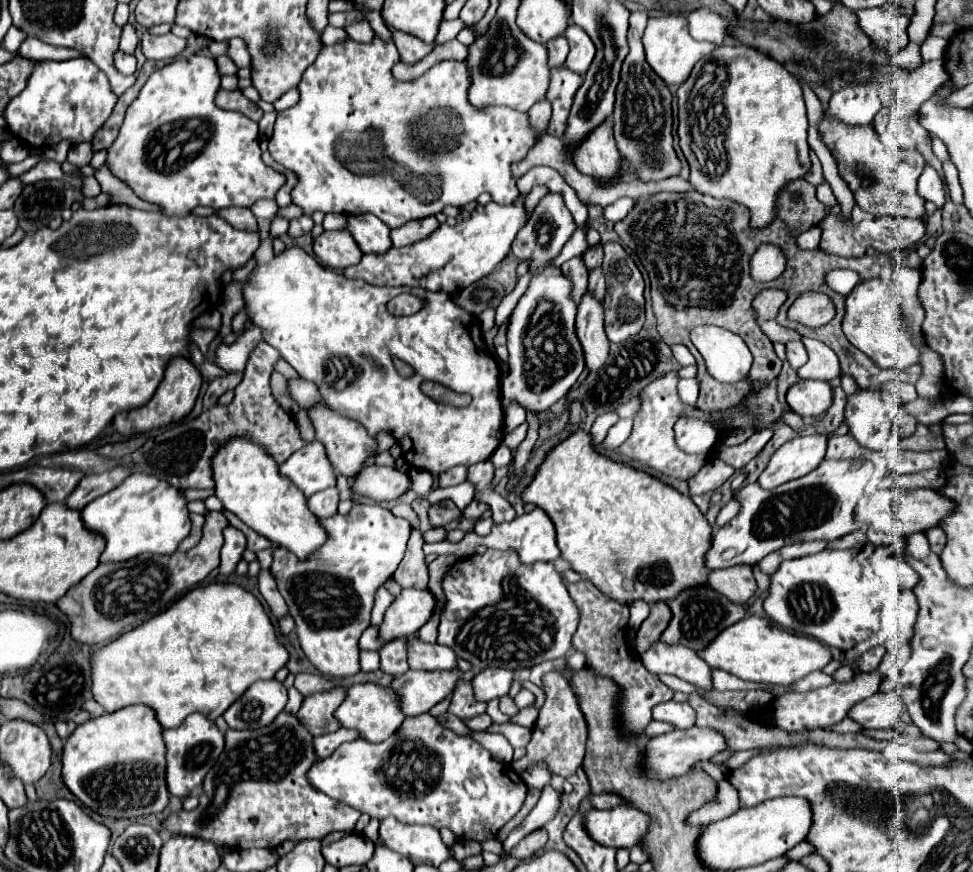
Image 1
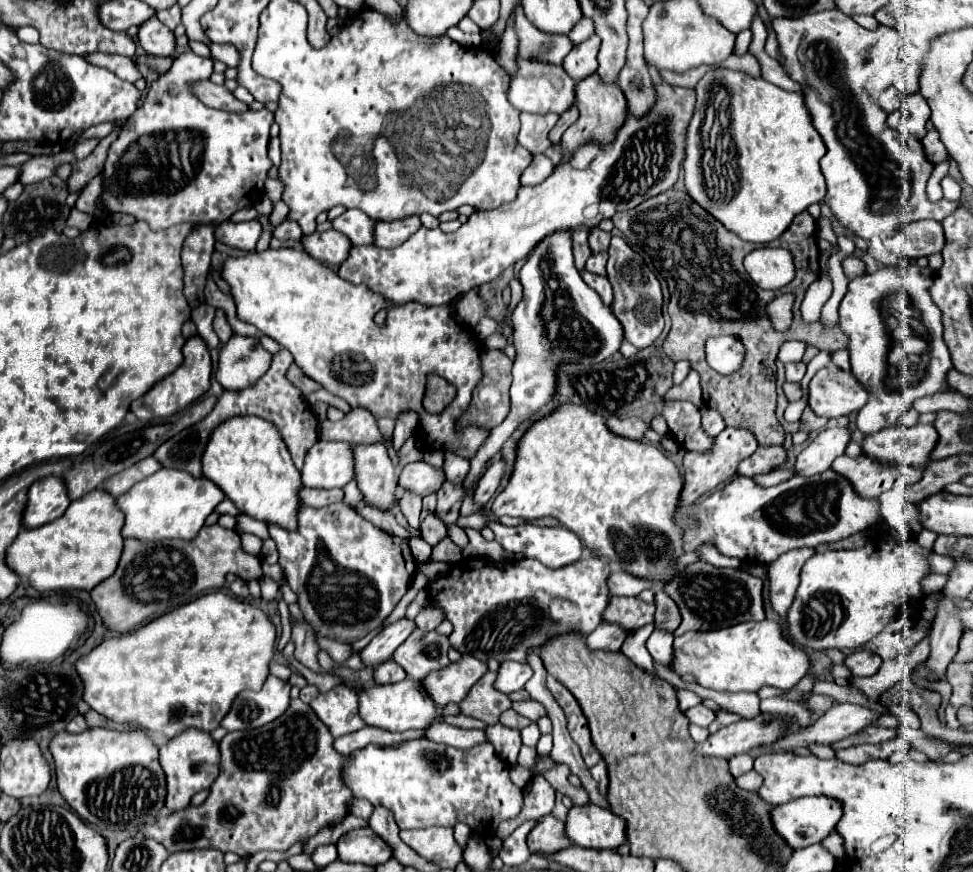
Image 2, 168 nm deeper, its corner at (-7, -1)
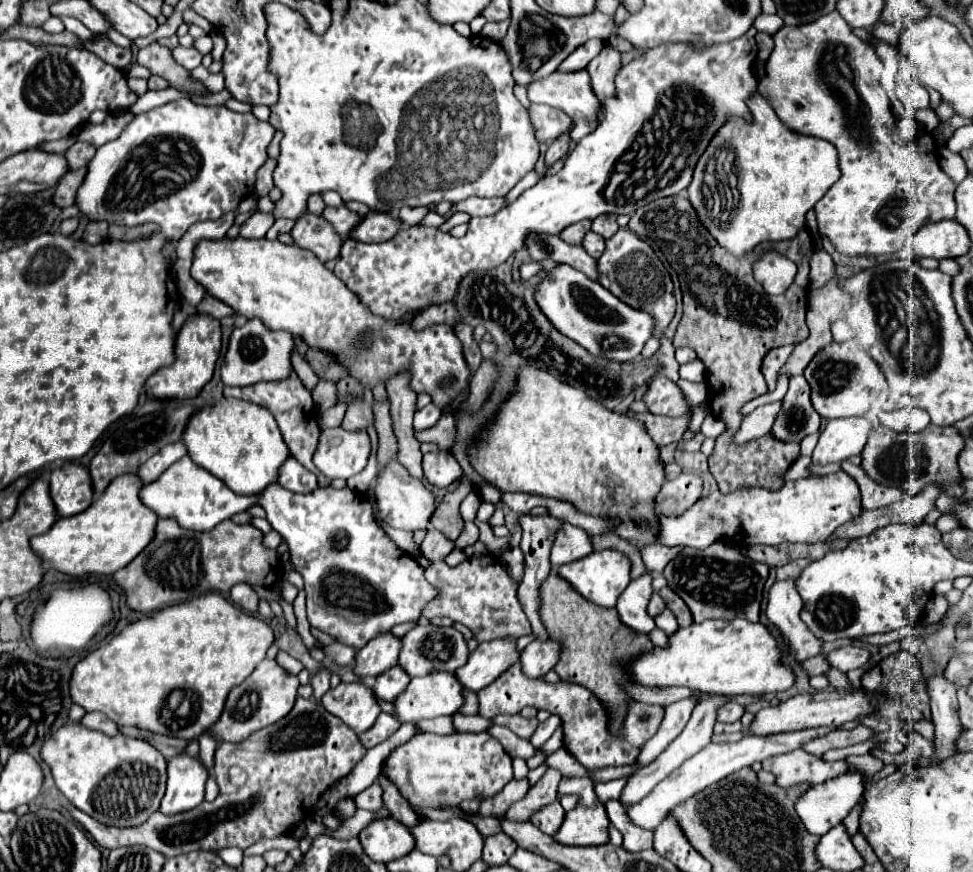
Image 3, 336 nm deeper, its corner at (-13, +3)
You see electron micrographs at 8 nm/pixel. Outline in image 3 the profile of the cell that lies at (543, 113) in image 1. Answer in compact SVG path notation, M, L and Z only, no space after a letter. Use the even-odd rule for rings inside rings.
M531 105L531 123L535 127L535 137L539 141L557 139L559 135L567 133L573 125L571 117L565 115L561 109L553 109L549 105Z

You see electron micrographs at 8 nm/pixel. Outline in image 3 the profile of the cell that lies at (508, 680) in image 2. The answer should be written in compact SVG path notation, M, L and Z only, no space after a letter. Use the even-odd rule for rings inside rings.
M555 639L533 641L521 653L521 665L531 679L547 675L561 657L561 643Z

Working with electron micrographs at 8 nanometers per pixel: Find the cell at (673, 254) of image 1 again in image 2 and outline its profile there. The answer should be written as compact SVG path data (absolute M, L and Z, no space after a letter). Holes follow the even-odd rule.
M671 189L655 195L643 201L639 207L615 215L613 223L629 243L639 245L653 259L655 269L667 281L671 293L669 315L673 325L667 333L667 339L663 341L663 349L667 351L669 359L691 361L691 367L701 377L705 405L717 409L729 427L745 427L753 431L759 445L783 445L783 427L775 417L775 359L781 343L787 339L801 339L829 353L849 349L849 339L839 325L825 327L821 321L805 323L799 311L807 287L819 277L815 219L807 211L801 211L793 219L791 227L787 227L787 231L777 239L779 247L785 247L793 253L797 265L795 279L781 289L781 293L789 291L797 295L793 305L793 325L787 333L777 333L771 325L767 325L765 315L767 301L779 295L779 291L753 297L753 283L747 281L747 273L743 267L743 257L753 249L753 243L743 243L733 231L727 231L685 191ZM715 335L739 337L747 349L745 363L733 377L721 377L705 363L705 341Z

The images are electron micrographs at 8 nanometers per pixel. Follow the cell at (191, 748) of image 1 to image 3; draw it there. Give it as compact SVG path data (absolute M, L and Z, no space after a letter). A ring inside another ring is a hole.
M185 753L173 757L167 767L167 791L159 811L163 815L177 815L197 807L203 801L207 777L209 771L199 759L191 759Z

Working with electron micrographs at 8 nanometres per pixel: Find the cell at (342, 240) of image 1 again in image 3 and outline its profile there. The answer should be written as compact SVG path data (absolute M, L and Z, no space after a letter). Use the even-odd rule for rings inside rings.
M305 213L301 215L301 219L295 221L291 229L291 237L295 245L313 251L321 263L329 259L337 259L343 243L341 237L333 231L333 227L329 227L325 219L313 213Z

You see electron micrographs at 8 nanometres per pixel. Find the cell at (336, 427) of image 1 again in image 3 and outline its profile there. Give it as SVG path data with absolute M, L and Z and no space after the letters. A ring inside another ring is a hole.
M391 461L387 467L381 469L381 475L377 475L375 493L377 493L379 517L387 525L405 531L417 531L429 527L429 519L435 511L435 495L431 493L431 489L425 487L423 479L411 477L409 471L399 461Z

